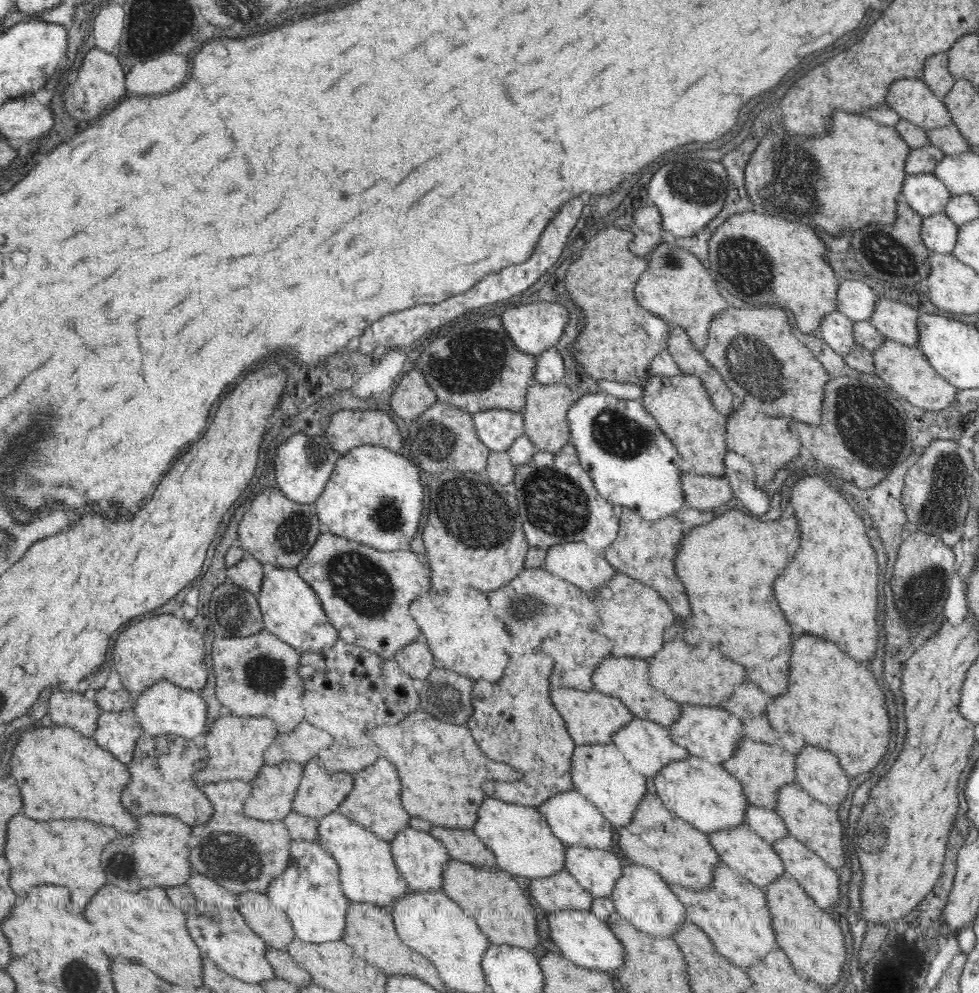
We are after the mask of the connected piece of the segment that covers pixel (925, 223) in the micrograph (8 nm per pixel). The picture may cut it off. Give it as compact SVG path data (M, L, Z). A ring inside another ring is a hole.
M938 212L922 218L920 237L930 252L952 254L957 244L957 236L958 225L952 222L946 212Z

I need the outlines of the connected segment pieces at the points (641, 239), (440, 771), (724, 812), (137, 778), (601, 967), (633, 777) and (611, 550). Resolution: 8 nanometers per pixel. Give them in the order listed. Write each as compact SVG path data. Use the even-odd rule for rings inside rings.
M646 201L644 208L638 208L633 214L632 223L628 230L632 230L634 238L628 242L628 248L639 257L650 255L660 245L664 236L662 230L662 217L660 211Z
M422 709L393 724L374 726L370 738L384 758L398 766L402 780L402 806L411 816L428 820L444 828L471 830L478 820L480 804L486 796L485 785L491 781L514 782L521 772L509 764L489 759L478 746L470 728L436 719Z
M692 755L684 760L668 762L653 777L653 781L662 805L703 833L710 834L710 832L744 825L748 799L740 782L723 765Z
M168 733L167 737L168 740L166 740L166 735L144 734L138 738L132 762L127 765L130 771L130 782L122 790L122 804L134 816L146 816L154 812L178 817L186 825L203 825L214 814L214 807L200 788L196 788L194 792L186 792L194 788L194 780L190 778L190 774L176 768L178 760L180 762L182 758L188 760L189 740L184 740L184 750L182 750L182 737L172 733Z
M563 909L548 912L550 937L554 945L573 964L586 969L603 971L612 975L618 971L624 962L624 946L614 935L606 921L593 916L590 911Z
M614 743L578 746L572 752L572 783L618 829L628 826L646 794L646 776L635 771Z
M623 508L618 520L618 536L604 550L605 560L618 572L625 573L638 582L656 589L662 598L672 606L674 614L686 618L690 616L690 602L684 584L676 576L674 556L682 540L683 531L677 517L668 516L660 520L648 521L632 509Z

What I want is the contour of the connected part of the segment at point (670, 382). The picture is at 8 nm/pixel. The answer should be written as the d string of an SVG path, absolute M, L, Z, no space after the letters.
M680 372L678 376L649 374L644 382L642 404L656 419L662 433L676 446L681 455L681 471L696 475L725 476L726 415L711 401L706 387L697 376Z

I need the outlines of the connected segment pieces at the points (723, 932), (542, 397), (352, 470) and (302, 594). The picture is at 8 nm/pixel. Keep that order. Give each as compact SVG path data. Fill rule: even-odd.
M724 862L716 864L712 884L702 890L669 883L668 887L687 911L687 922L704 930L716 950L732 964L754 966L762 956L778 948L763 887L756 886Z
M564 382L547 385L531 384L526 394L526 406L522 411L525 434L539 451L556 453L570 443L571 431L568 423L568 410L574 404L572 390Z
M363 445L340 454L336 467L330 474L327 488L312 506L325 531L376 550L394 552L410 551L410 542L418 532L418 524L424 510L422 502L424 488L420 482L420 470L412 460L380 446Z
M275 568L263 574L257 599L265 630L299 652L320 652L332 648L340 639L336 627L324 612L320 597L296 569Z

